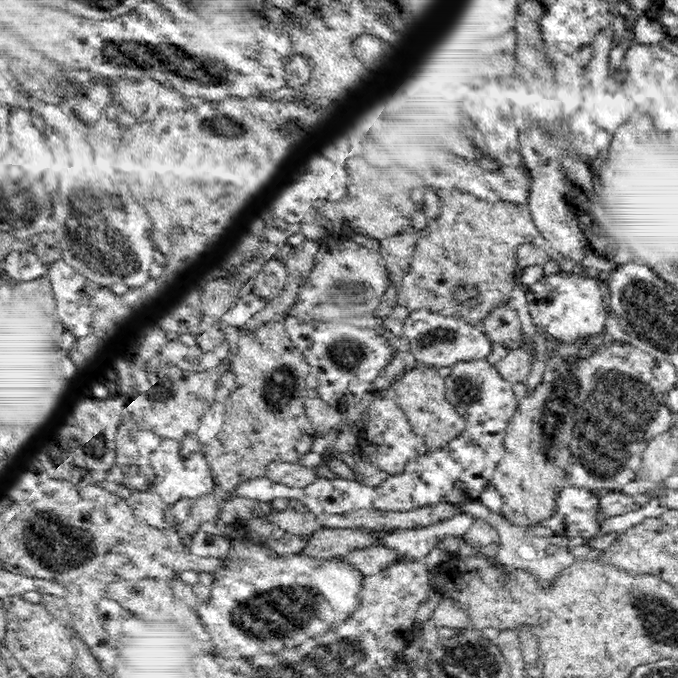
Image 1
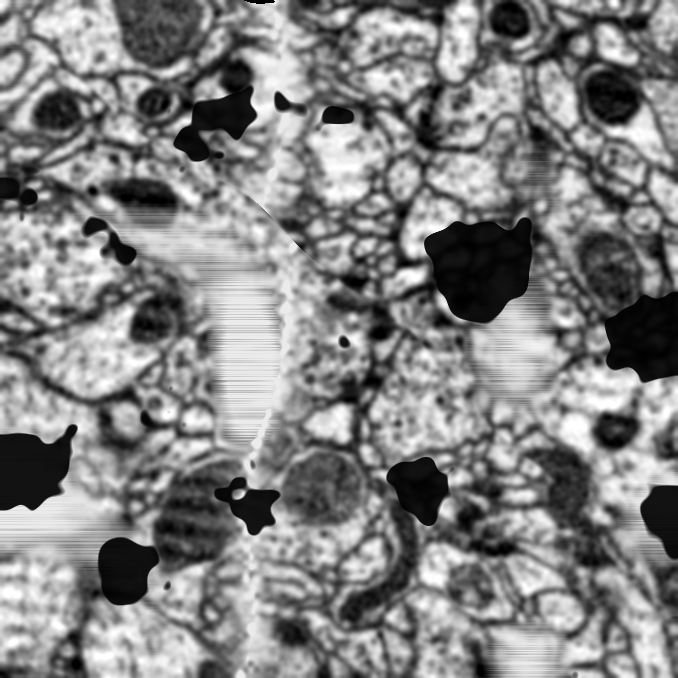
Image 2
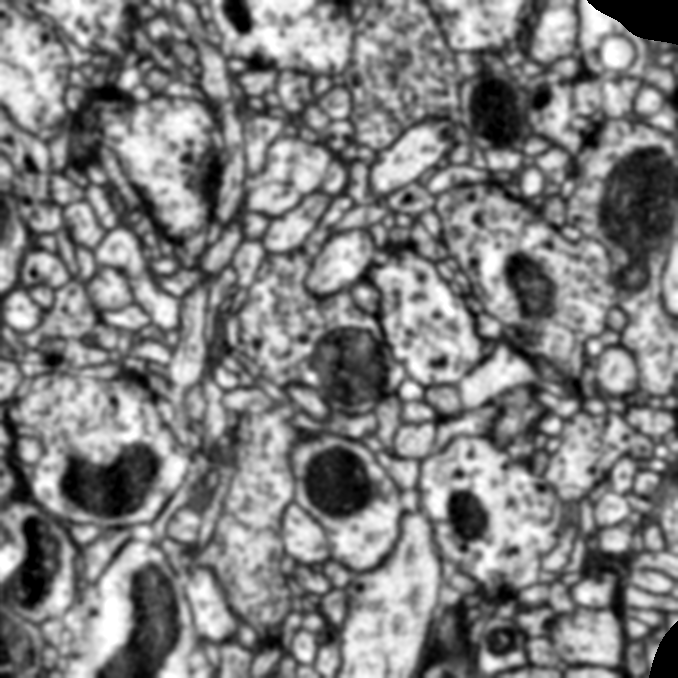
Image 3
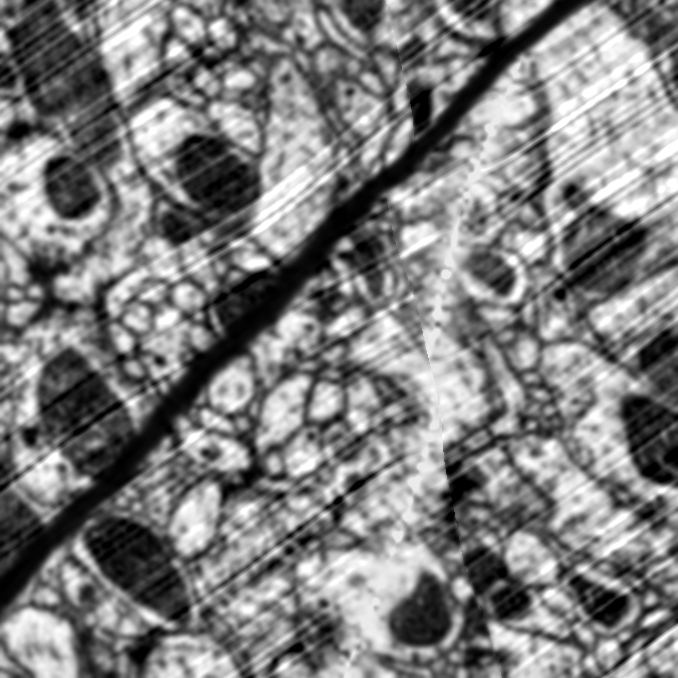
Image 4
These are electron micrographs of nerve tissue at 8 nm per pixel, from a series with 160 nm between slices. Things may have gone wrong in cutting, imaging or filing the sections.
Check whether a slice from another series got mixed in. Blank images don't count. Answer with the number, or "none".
1

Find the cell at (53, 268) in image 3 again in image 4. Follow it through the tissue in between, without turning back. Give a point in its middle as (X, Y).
(532, 243)

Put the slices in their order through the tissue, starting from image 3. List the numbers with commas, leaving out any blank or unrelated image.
3, 4, 2

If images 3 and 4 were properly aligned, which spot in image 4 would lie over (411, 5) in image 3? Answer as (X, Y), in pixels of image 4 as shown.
(257, 647)

